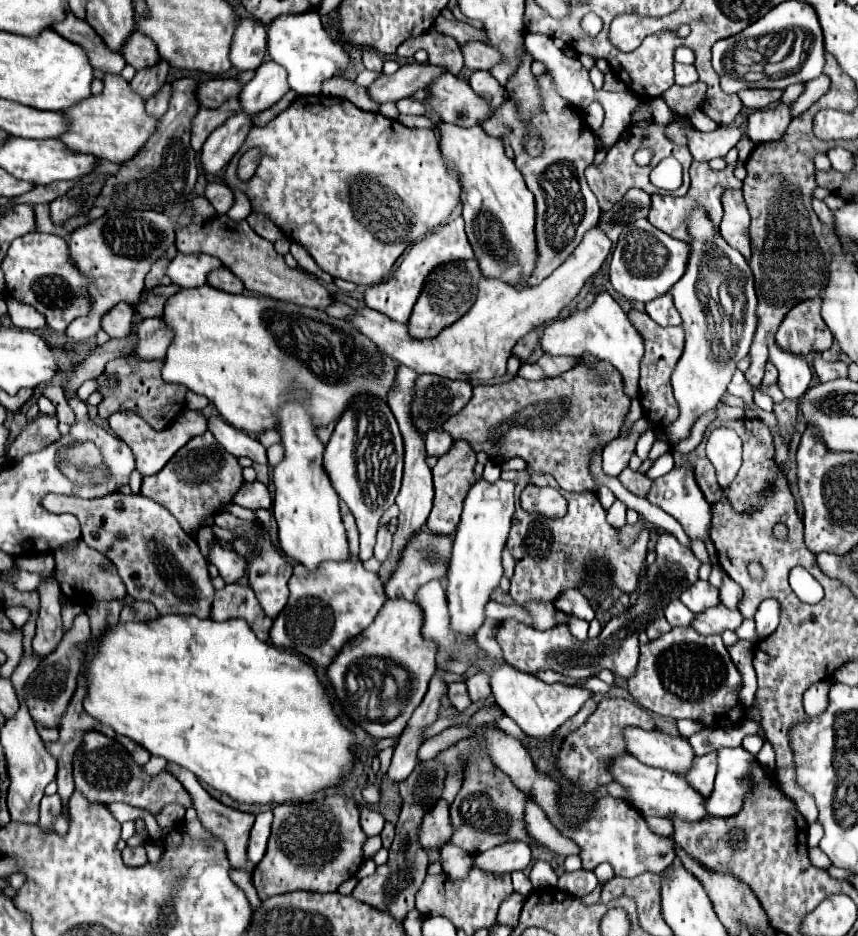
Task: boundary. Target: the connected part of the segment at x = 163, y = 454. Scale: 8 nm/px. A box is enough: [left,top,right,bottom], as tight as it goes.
[109,410,207,476]

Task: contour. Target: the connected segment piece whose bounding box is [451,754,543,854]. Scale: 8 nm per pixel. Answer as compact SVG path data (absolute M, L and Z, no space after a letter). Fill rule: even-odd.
M471 754L467 770L463 772L463 786L457 792L451 806L451 824L453 836L451 844L467 850L469 854L477 854L489 848L495 848L503 842L529 842L531 848L541 848L541 842L535 838L527 838L527 830L523 830L523 810L527 798L515 784L499 770L495 770L485 754Z

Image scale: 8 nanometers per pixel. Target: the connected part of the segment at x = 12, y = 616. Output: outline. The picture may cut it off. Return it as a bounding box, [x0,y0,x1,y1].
[7,606,29,626]

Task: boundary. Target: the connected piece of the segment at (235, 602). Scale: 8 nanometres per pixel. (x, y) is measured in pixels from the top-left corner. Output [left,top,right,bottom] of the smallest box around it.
[211,584,273,640]

